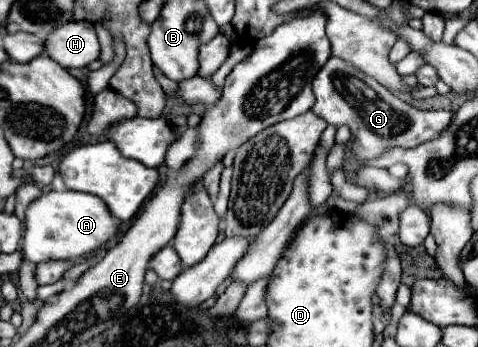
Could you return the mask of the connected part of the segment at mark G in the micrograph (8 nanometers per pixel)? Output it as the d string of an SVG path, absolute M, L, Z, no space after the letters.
M340 57L328 59L328 63L318 71L316 79L312 81L312 87L316 95L312 113L316 113L328 125L350 127L350 149L360 167L366 167L368 161L384 155L396 145L416 147L424 141L434 139L452 119L452 111L422 111L408 105L386 87L382 87L376 79L356 69L356 65L348 65Z

